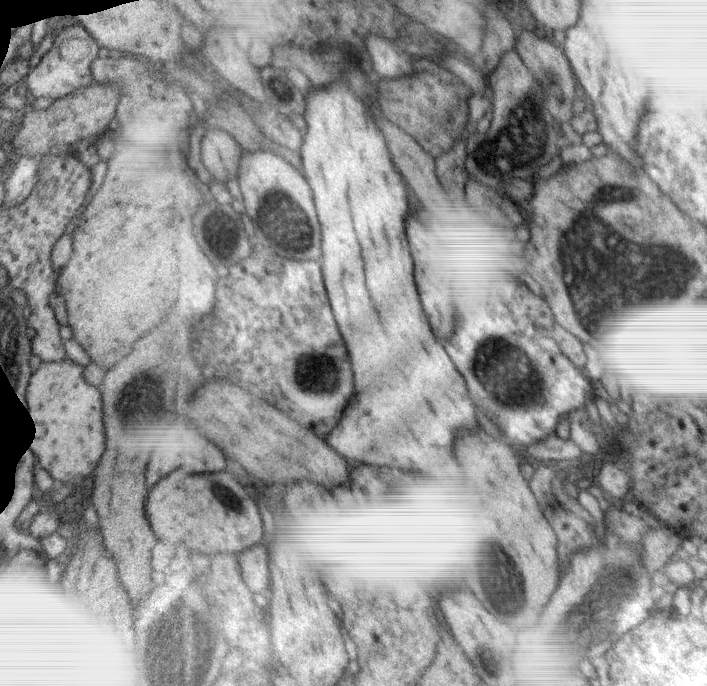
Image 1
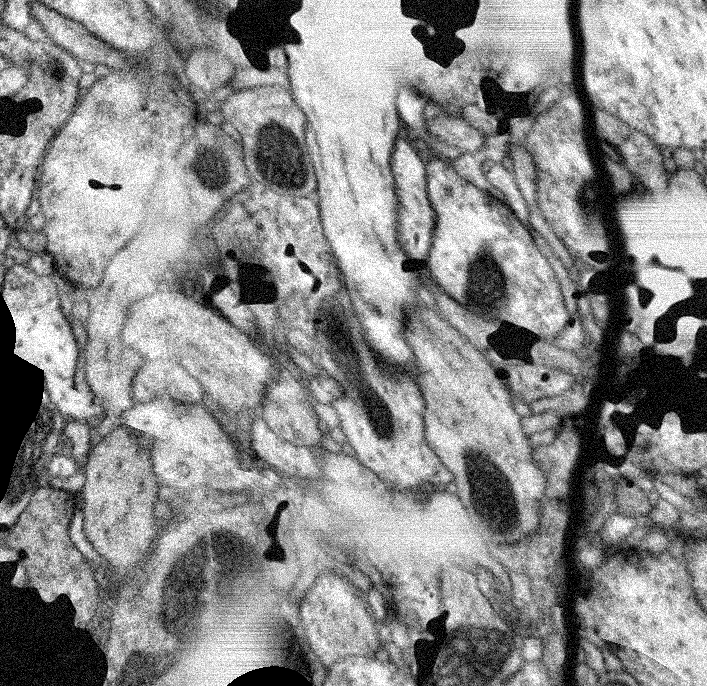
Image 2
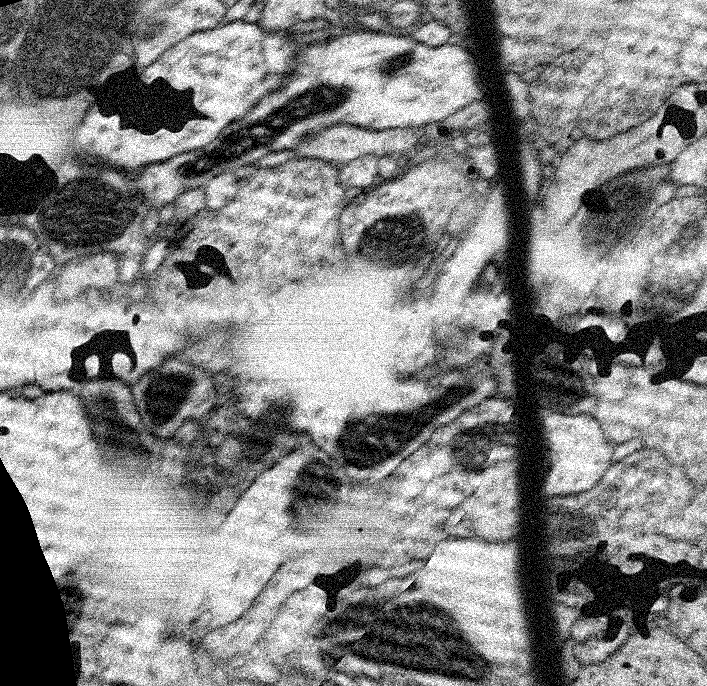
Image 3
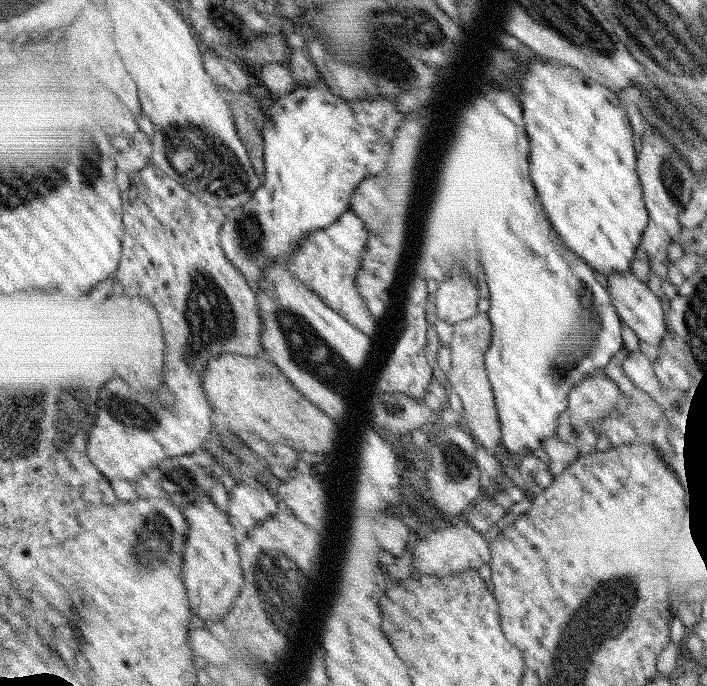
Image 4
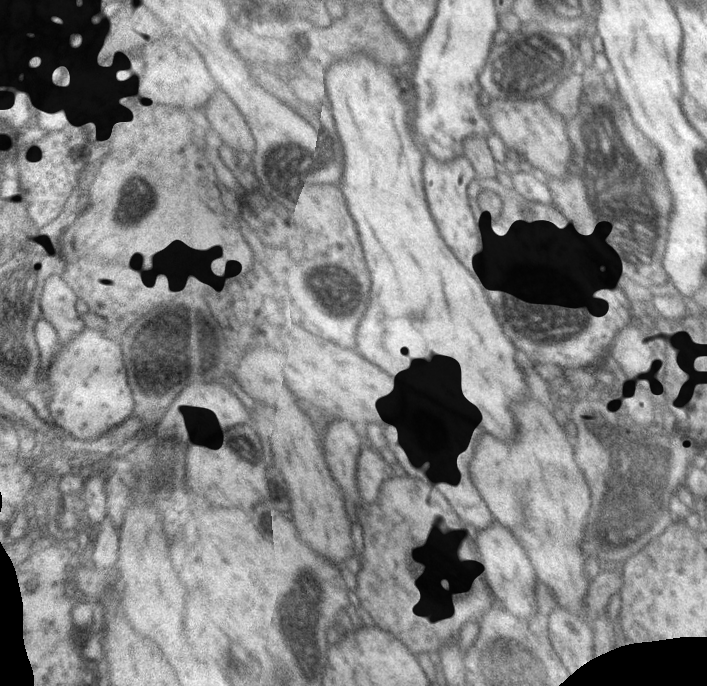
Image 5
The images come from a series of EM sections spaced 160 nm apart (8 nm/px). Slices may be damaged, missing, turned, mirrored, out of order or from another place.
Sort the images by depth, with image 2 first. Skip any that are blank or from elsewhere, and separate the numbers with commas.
2, 1, 5, 4, 3

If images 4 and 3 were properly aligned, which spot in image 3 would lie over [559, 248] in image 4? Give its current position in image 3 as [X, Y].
[240, 107]

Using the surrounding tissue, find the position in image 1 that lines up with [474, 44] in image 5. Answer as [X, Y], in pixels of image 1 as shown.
[461, 130]

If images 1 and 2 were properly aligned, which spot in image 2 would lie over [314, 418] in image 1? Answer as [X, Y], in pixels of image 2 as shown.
[303, 355]

